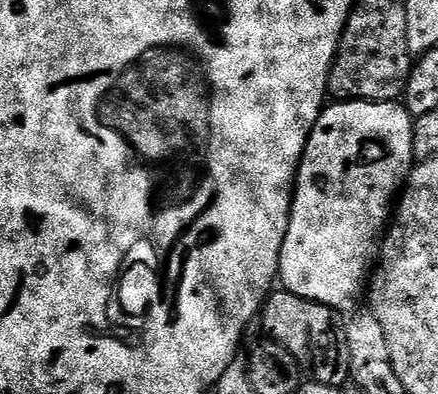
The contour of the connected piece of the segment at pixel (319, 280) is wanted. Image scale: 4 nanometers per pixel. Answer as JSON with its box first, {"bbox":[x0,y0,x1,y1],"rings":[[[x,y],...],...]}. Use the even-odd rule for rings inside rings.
{"bbox":[279,100,415,312],"rings":[[[337,100],[322,110],[305,145],[301,165],[297,167],[289,227],[279,256],[279,282],[290,294],[303,296],[338,312],[352,311],[360,298],[362,301],[379,261],[395,199],[415,165],[414,121],[413,115],[397,102]]]}

